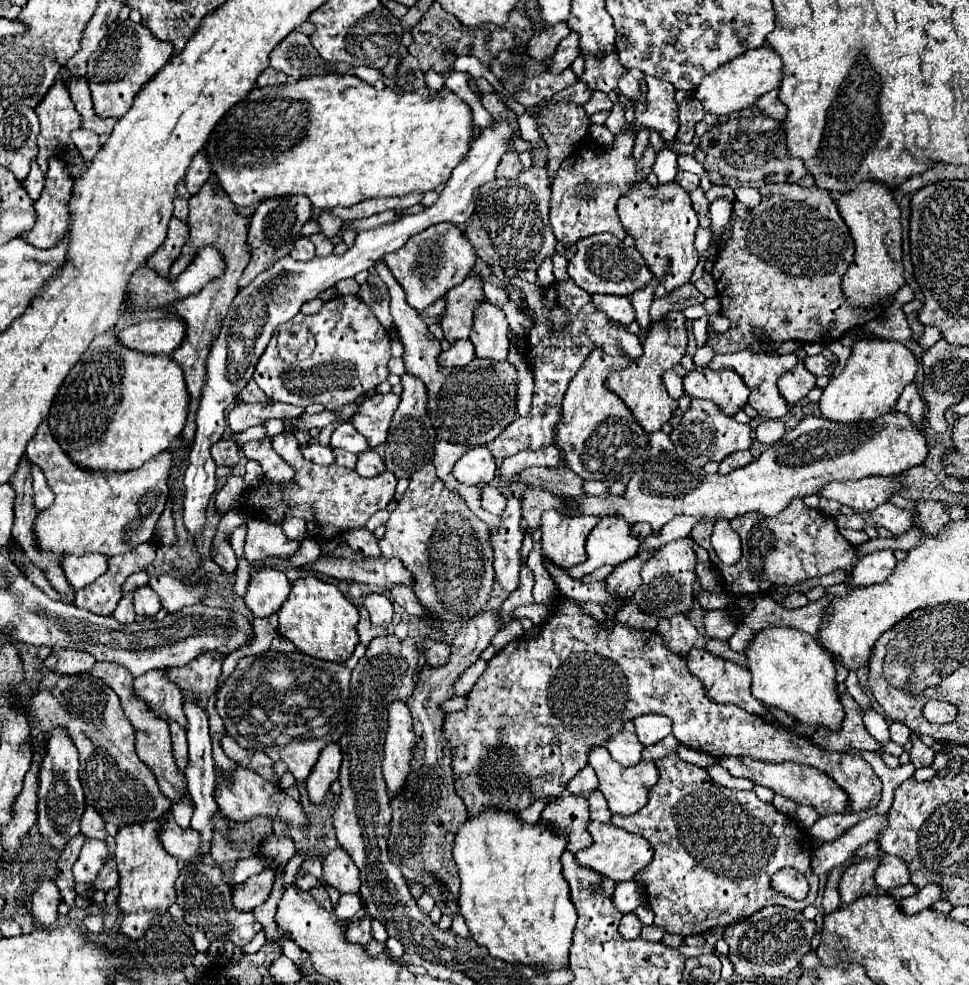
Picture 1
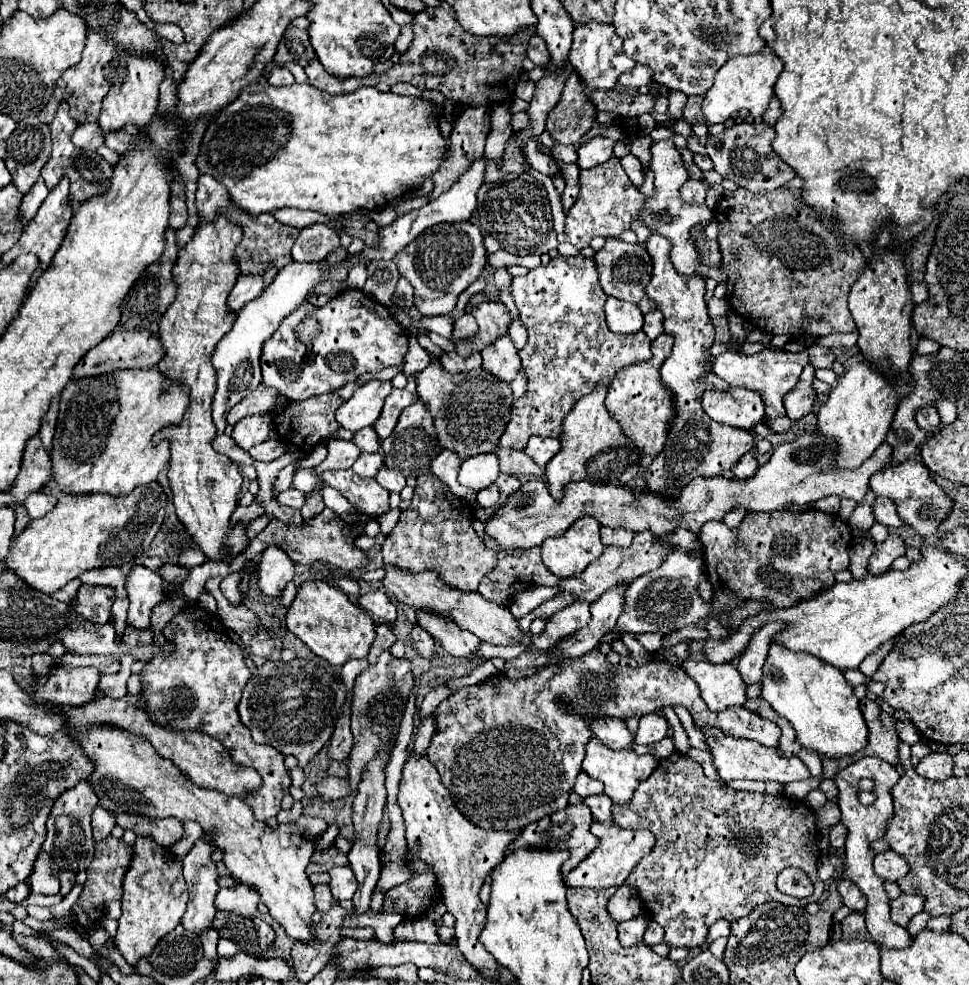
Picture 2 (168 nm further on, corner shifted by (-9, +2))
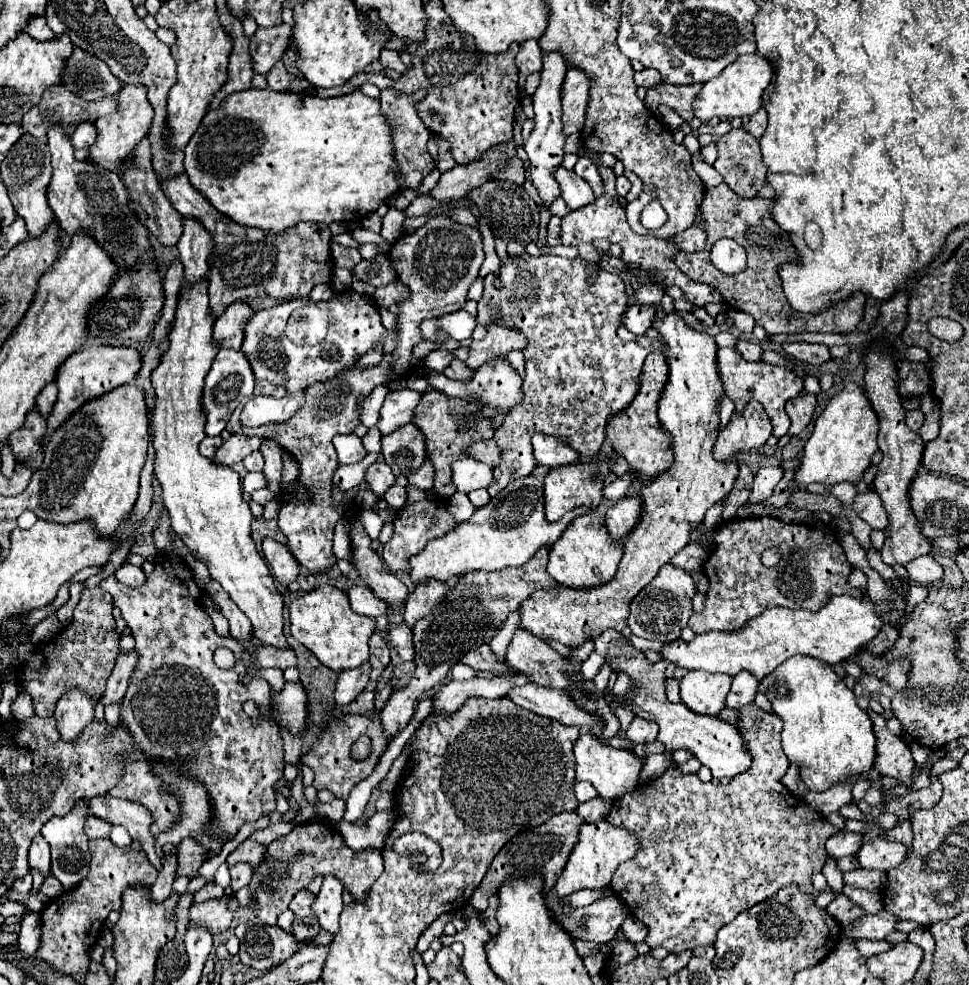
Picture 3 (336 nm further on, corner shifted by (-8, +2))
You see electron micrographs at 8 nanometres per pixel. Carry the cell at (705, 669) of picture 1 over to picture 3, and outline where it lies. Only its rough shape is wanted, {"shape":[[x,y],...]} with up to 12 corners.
{"shape":[[688,671],[680,697],[700,715],[726,707],[732,677]]}

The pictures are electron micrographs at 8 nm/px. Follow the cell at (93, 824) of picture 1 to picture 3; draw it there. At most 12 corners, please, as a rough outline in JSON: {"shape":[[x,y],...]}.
{"shape":[[94,817],[86,819],[84,831],[90,839],[108,837],[108,821]]}

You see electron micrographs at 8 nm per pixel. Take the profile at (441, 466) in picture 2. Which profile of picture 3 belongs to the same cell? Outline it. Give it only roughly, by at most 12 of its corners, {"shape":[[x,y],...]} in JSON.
{"shape":[[426,463],[408,479],[418,489],[432,489],[434,467]]}

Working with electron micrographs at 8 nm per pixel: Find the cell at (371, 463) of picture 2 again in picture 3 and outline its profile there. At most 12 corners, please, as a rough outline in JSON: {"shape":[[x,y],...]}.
{"shape":[[384,461],[366,469],[366,483],[380,497],[396,481]]}

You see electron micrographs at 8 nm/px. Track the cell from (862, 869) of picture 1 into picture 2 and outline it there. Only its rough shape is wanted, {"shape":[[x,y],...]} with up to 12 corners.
{"shape":[[851,881],[837,885],[843,905],[851,911],[867,907],[863,895]]}

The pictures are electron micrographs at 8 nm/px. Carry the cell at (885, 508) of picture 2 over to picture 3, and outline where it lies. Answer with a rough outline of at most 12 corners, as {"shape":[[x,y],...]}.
{"shape":[[876,491],[858,493],[854,509],[872,529],[888,527]]}

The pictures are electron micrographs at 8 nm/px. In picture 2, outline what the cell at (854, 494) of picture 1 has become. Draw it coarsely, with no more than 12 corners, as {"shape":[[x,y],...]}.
{"shape":[[921,461],[875,473],[871,489],[895,501],[921,537],[935,535],[953,499]]}

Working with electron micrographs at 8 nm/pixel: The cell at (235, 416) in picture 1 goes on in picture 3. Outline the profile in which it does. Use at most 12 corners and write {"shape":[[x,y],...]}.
{"shape":[[232,433],[214,455],[222,465],[234,465],[262,445],[264,437]]}

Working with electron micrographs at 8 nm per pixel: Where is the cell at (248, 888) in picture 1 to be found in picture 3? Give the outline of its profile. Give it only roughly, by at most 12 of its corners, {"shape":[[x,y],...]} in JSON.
{"shape":[[230,895],[196,903],[190,909],[192,925],[206,925],[212,933],[228,931]]}

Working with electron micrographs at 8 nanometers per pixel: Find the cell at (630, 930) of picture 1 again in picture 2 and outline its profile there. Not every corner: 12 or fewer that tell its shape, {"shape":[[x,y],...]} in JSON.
{"shape":[[643,915],[619,923],[619,943],[633,947],[641,943],[647,919]]}

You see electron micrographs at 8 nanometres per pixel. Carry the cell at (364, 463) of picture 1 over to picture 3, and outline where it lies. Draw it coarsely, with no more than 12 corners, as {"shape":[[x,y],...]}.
{"shape":[[394,483],[384,499],[400,509],[406,503],[406,487]]}

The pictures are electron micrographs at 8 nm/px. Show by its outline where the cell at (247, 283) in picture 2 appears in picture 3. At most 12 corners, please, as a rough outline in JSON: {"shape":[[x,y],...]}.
{"shape":[[234,301],[214,323],[222,347],[238,349],[254,313]]}

